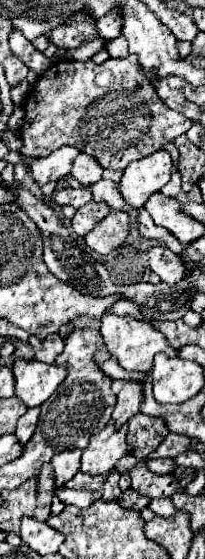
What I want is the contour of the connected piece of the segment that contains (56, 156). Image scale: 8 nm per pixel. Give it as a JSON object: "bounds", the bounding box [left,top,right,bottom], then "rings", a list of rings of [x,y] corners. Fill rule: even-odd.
{"bounds":[29,147,79,187],"rings":[[[63,147],[63,149],[57,149],[53,151],[49,157],[41,157],[41,159],[35,159],[29,167],[35,183],[39,187],[43,187],[45,183],[49,181],[59,181],[61,177],[69,175],[71,171],[71,163],[73,159],[79,155],[79,151],[75,147]]]}

